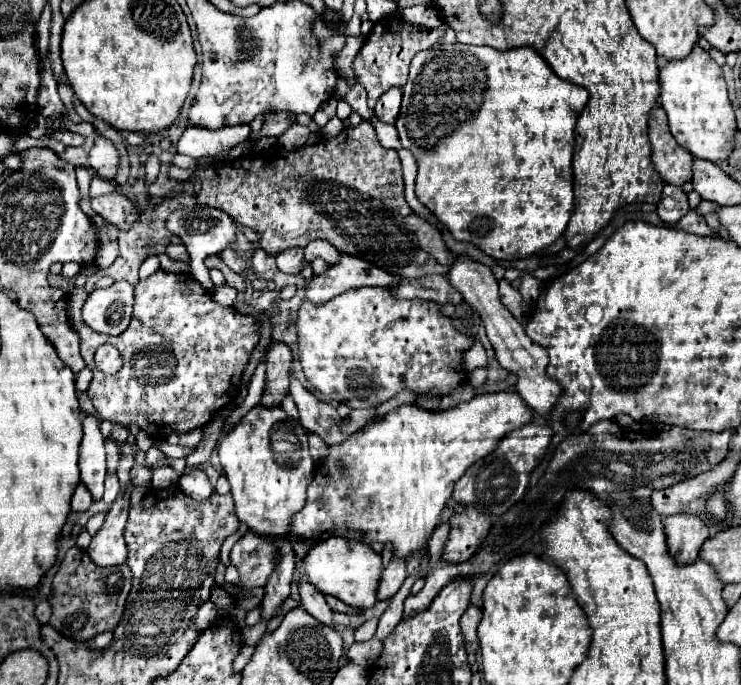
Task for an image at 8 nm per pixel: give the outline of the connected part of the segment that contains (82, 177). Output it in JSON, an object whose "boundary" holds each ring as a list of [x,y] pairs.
{"boundary":[[[79,165],[75,171],[77,171],[77,181],[79,181],[81,195],[87,195],[89,193],[89,183],[91,183],[91,171],[83,165]]]}

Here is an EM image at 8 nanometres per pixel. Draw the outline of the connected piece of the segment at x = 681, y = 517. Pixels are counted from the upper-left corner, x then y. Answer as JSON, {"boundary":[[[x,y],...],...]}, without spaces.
{"boundary":[[[677,513],[665,519],[665,535],[671,557],[681,565],[689,565],[697,559],[703,541],[711,535],[711,529],[697,515]]]}

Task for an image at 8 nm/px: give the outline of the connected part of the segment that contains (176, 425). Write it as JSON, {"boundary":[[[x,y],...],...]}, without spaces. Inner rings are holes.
{"boundary":[[[163,269],[155,271],[147,279],[141,279],[135,285],[135,305],[133,305],[133,321],[129,329],[117,337],[101,335],[91,331],[81,319],[81,307],[87,299],[87,291],[75,287],[69,293],[69,321],[73,329],[79,333],[81,355],[87,367],[93,371],[93,379],[89,383],[89,399],[97,409],[97,417],[103,421],[111,421],[121,427],[139,425],[145,433],[149,433],[155,441],[165,441],[173,431],[191,431],[209,423],[215,413],[227,407],[239,393],[241,373],[251,357],[259,341],[259,331],[255,329],[255,317],[241,315],[233,307],[223,307],[213,301],[213,295],[189,273],[167,273]],[[111,343],[121,351],[123,367],[115,375],[105,375],[95,367],[93,353],[99,345]]]}

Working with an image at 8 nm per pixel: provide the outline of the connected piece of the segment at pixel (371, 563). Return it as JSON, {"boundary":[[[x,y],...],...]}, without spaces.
{"boundary":[[[329,537],[315,543],[305,553],[305,557],[295,567],[295,575],[305,575],[309,583],[315,585],[321,593],[335,595],[351,607],[369,609],[375,605],[375,593],[381,579],[381,555],[377,555],[369,545],[361,545],[359,541]]]}

